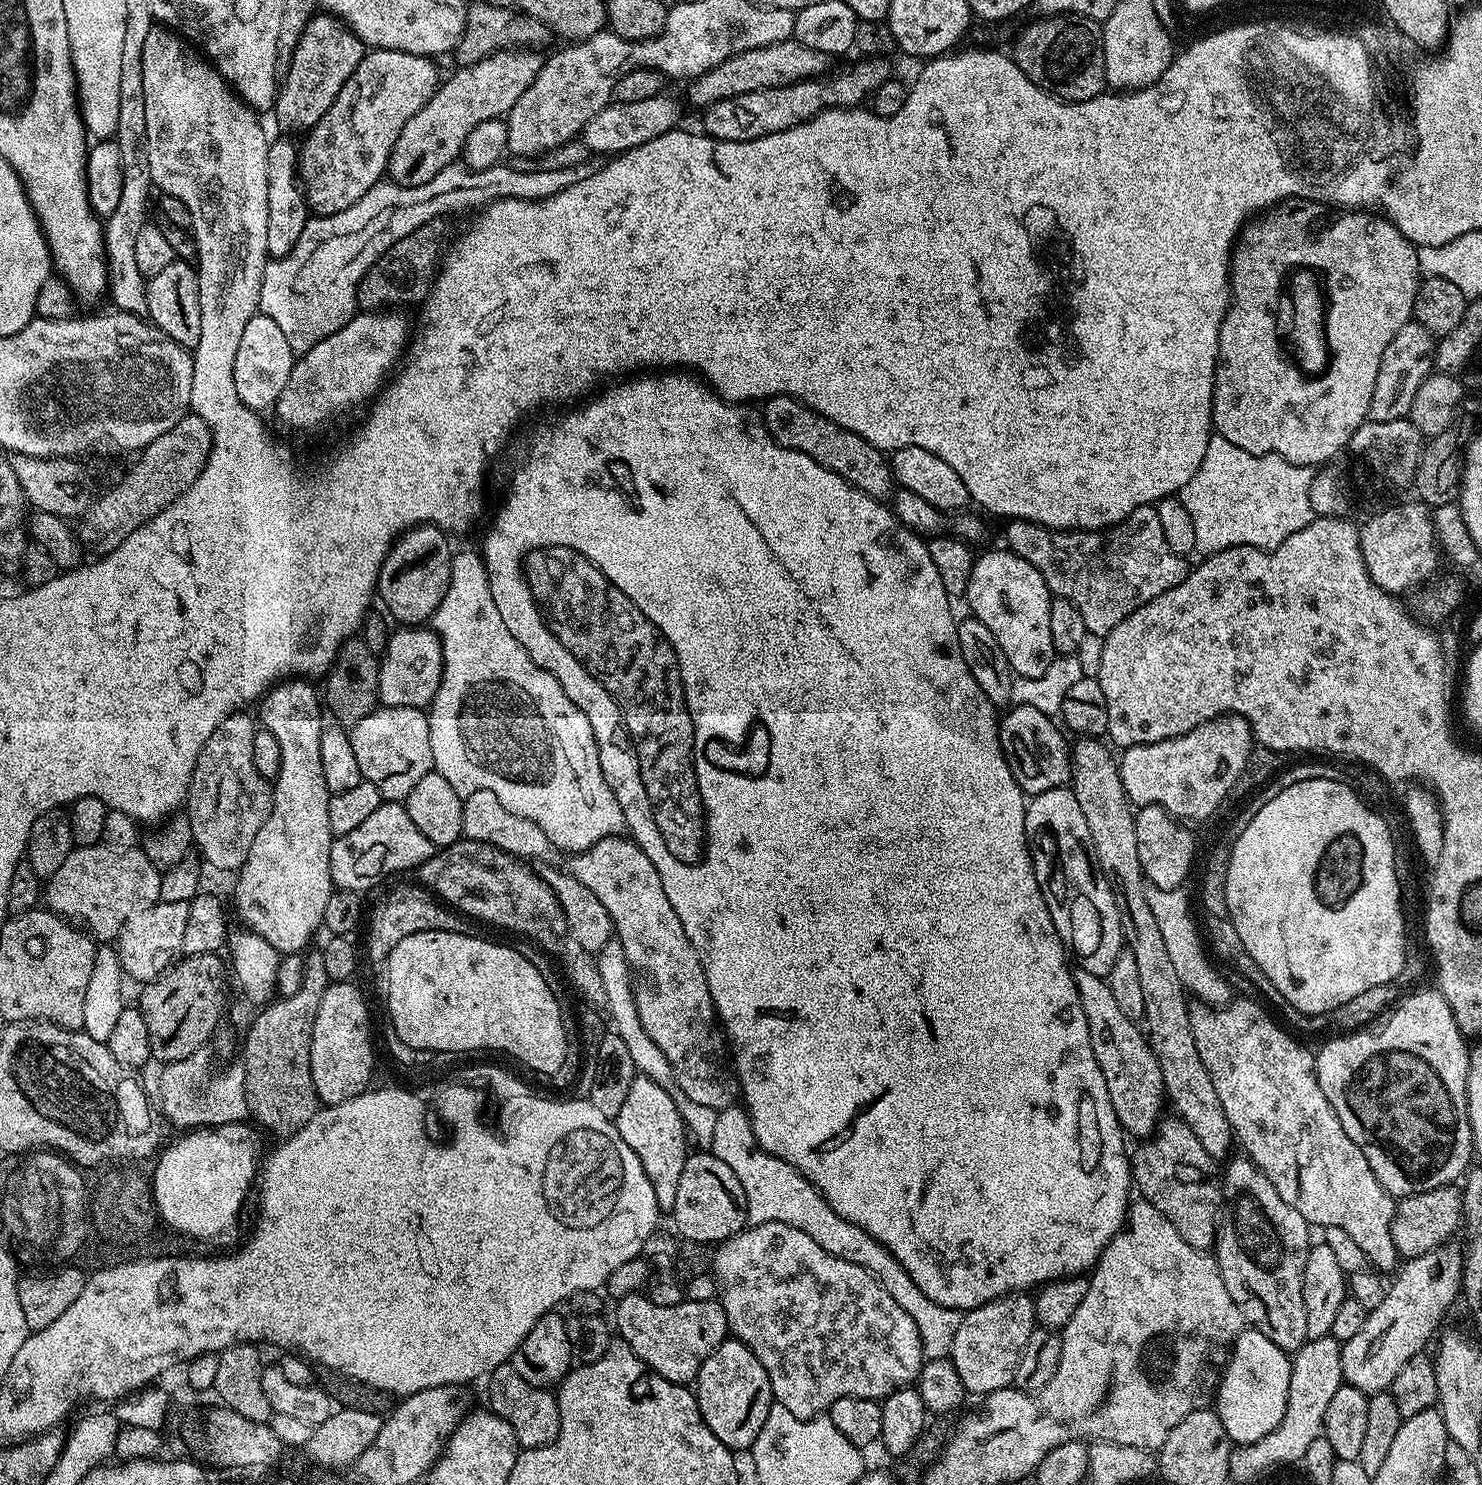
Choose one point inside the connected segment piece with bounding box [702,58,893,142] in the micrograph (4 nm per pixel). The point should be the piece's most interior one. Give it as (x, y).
(746, 116)

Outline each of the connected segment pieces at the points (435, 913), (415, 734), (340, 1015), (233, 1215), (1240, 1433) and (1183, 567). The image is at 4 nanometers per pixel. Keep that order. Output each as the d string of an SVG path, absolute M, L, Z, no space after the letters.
M408 884L405 888L394 889L385 898L384 905L372 917L370 917L371 915L367 917L368 946L366 946L366 956L376 956L376 960L388 963L388 959L384 957L384 952L389 955L392 952L388 949L388 944L398 946L398 942L402 942L402 938L410 938L410 934L469 931L469 921L463 915L457 914L453 909L445 906L427 888L413 884Z
M410 706L377 707L358 723L351 725L350 735L358 770L366 782L378 786L384 802L403 802L421 778L433 771L434 750L430 750L430 726L425 709Z
M332 982L318 1002L318 1014L314 1018L314 1030L310 1042L310 1078L314 1078L314 1090L321 1105L331 1106L350 1102L358 1094L369 1091L373 1083L372 1071L376 1068L376 1052L372 1049L372 1028L368 1025L368 1004L352 982Z
M246 1122L230 1123L228 1125L220 1125L215 1127L201 1127L186 1133L183 1133L182 1138L172 1143L164 1152L159 1153L159 1160L154 1170L155 1174L151 1177L152 1194L154 1198L155 1211L162 1222L166 1222L170 1227L190 1236L196 1238L214 1238L226 1231L228 1231L236 1222L238 1214L244 1204L244 1200L248 1194L248 1190L252 1184L255 1183L258 1167L260 1164L260 1157L258 1158L258 1136L248 1126Z
M1245 1327L1240 1337L1232 1343L1232 1354L1228 1358L1228 1364L1224 1367L1224 1374L1220 1377L1220 1387L1214 1393L1214 1410L1226 1426L1226 1434L1233 1445L1253 1444L1258 1438L1266 1438L1282 1422L1282 1414L1286 1414L1286 1402L1290 1390L1290 1370L1292 1361L1289 1353L1284 1352L1266 1334L1262 1334L1256 1328Z
M1153 505L1138 506L1121 524L1113 524L1104 530L1061 530L1047 528L1029 520L1008 520L1007 551L1018 554L1034 566L1042 574L1049 593L1062 600L1072 600L1074 606L1082 614L1082 622L1086 622L1089 633L1105 637L1108 631L1122 618L1134 614L1146 602L1158 598L1166 590L1178 586L1187 578L1190 564L1185 557L1174 554L1170 546L1166 546L1166 538L1162 535L1162 526L1158 522L1158 514Z

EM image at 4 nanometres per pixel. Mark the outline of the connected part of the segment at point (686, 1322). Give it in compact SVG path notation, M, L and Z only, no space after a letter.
M635 1292L621 1296L616 1304L616 1328L619 1339L625 1340L651 1371L675 1384L691 1385L706 1358L729 1335L726 1314L719 1299L694 1302L687 1298L678 1306L656 1304L647 1295Z

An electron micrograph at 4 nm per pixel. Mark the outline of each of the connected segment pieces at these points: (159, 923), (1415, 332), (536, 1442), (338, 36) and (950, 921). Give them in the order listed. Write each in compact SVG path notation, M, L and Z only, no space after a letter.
M159 901L141 908L122 926L118 937L118 951L123 975L147 982L161 976L176 963L182 953L182 934L186 934L188 904Z
M1409 322L1390 338L1390 346L1386 346L1386 354L1382 354L1382 362L1378 366L1378 378L1374 378L1374 394L1370 398L1368 416L1378 422L1405 419L1410 410L1410 402L1414 402L1414 394L1418 386L1434 371L1437 341L1426 330L1426 326Z
M511 1363L498 1366L487 1377L486 1383L488 1383L487 1407L506 1422L510 1422L517 1445L521 1449L541 1448L554 1442L560 1429L560 1419L558 1402L548 1388L539 1388L526 1382L526 1378L522 1378L522 1374L518 1374L518 1370L513 1368Z
M314 14L298 38L298 46L292 51L292 57L278 84L274 117L284 128L312 128L330 110L334 98L346 86L350 74L358 70L366 46L345 25L331 14Z
M664 370L664 371L661 371L661 372L660 372L660 373L659 373L659 374L636 374L636 375L633 375L633 376L632 376L632 377L631 377L631 378L624 378L624 379L621 379L621 380L620 380L620 381L619 381L619 382L616 382L616 383L613 383L613 384L616 384L616 385L614 385L614 386L613 386L613 388L608 388L608 389L606 389L606 390L605 390L605 392L604 392L604 393L602 393L602 394L601 394L601 396L596 396L596 395L593 395L593 396L592 396L592 397L591 397L591 398L588 398L588 399L585 399L585 400L584 400L584 401L583 401L583 403L581 403L581 404L580 404L580 405L579 405L579 406L576 406L576 407L580 407L580 406L581 406L581 408L576 408L576 409L574 409L574 410L573 410L573 412L568 412L568 413L566 413L566 414L565 414L565 416L560 416L560 417L558 417L558 418L557 418L557 420L552 420L552 421L550 421L550 422L549 422L549 424L540 424L540 425L538 425L538 426L537 426L537 428L536 428L536 429L534 429L534 430L533 430L533 432L532 432L532 437L530 437L530 438L529 438L529 440L528 440L528 453L526 453L526 454L525 454L525 456L524 456L524 461L522 461L522 462L521 462L521 464L520 464L520 465L518 465L518 466L517 466L517 468L516 468L516 469L514 469L514 470L513 470L513 472L512 472L512 477L510 477L510 478L509 478L509 480L508 480L508 493L506 493L506 494L505 494L505 496L504 496L504 501L502 501L502 502L501 502L501 504L500 504L500 509L498 509L498 510L497 510L497 512L496 512L496 517L494 517L494 518L493 518L493 520L492 520L492 525L490 525L490 526L489 526L489 528L488 528L488 529L486 529L486 530L485 530L485 532L484 532L484 548L483 548L483 547L482 547L482 557L483 557L483 559L484 559L484 565L485 565L485 566L486 566L486 570L487 570L487 571L488 571L488 581L489 581L489 582L490 582L490 598L494 598L494 606L498 606L498 614L502 614L502 622L506 622L506 630L510 630L510 634L514 634L514 638L515 638L515 639L516 639L516 641L518 641L518 643L519 643L519 644L520 644L520 645L521 645L521 646L522 646L522 650L526 650L526 654L530 654L530 658L531 658L531 659L532 659L532 660L533 660L533 662L534 662L534 663L535 663L535 664L537 664L537 665L538 665L538 667L540 667L540 668L541 668L541 669L542 669L542 670L546 670L546 671L547 671L547 672L549 672L549 673L550 673L550 674L554 674L554 678L558 678L558 682L559 682L559 683L560 683L560 685L561 685L561 686L562 686L562 690L566 690L566 698L570 698L570 702L574 702L574 706L578 706L578 710L582 710L582 714L586 714L586 718L590 718L590 730L594 730L594 738L595 738L595 739L596 739L596 745L597 745L597 746L598 746L598 762L599 762L599 763L600 763L600 765L601 765L601 766L602 766L602 774L603 774L603 775L604 775L604 777L605 777L605 778L606 778L606 782L607 782L607 783L608 783L608 785L609 785L609 786L610 786L610 790L611 790L611 791L612 791L612 793L613 793L613 794L614 794L614 798L618 798L618 806L622 806L622 814L623 814L623 815L624 815L624 823L625 823L625 825L626 825L626 828L627 828L627 831L628 831L628 832L629 832L629 833L630 833L630 836L631 836L631 839L633 839L633 840L635 840L635 842L636 842L636 844L637 844L637 846L639 846L639 847L640 847L640 848L641 848L641 849L642 849L642 850L643 850L643 851L644 851L644 853L645 853L645 854L646 854L646 858L650 858L650 862L654 862L654 870L658 870L658 878L662 878L662 890L666 890L666 898L670 898L670 906L674 906L674 914L678 914L678 922L682 922L682 930L686 930L686 938L690 938L690 942L691 942L691 943L692 943L692 945L693 945L693 946L694 946L694 950L695 950L695 951L696 951L696 953L697 953L697 954L698 954L698 958L699 958L699 959L700 959L700 961L701 961L701 962L702 962L702 970L703 970L703 971L704 971L704 973L705 973L705 974L706 974L706 986L710 986L710 998L711 998L711 999L712 999L712 1001L713 1001L713 1002L714 1002L714 1006L715 1006L715 1007L716 1007L716 1017L717 1017L717 1018L719 1018L719 1020L720 1020L720 1022L721 1022L721 1025L722 1025L722 1027L723 1027L723 1029L724 1029L724 1035L725 1035L725 1037L726 1037L726 1039L727 1039L727 1042L728 1042L728 1047L729 1047L729 1049L730 1049L730 1063L731 1063L731 1065L732 1065L732 1067L733 1067L733 1069L734 1069L734 1071L735 1071L735 1074L736 1074L736 1078L737 1078L737 1081L738 1081L738 1083L739 1083L739 1086L740 1086L740 1096L741 1096L741 1097L742 1097L742 1104L743 1104L743 1107L744 1107L744 1108L745 1108L745 1109L746 1109L746 1111L747 1111L747 1113L748 1113L748 1117L749 1117L749 1118L750 1118L750 1119L751 1119L751 1120L752 1120L752 1129L753 1129L753 1130L754 1130L754 1138L755 1138L755 1139L756 1139L756 1141L757 1141L757 1142L758 1142L758 1146L759 1146L759 1147L760 1147L760 1148L761 1148L761 1149L762 1149L762 1150L766 1150L766 1151L767 1151L767 1152L769 1152L769 1153L770 1153L770 1154L771 1154L771 1155L772 1155L772 1156L773 1156L773 1157L774 1157L774 1158L782 1158L782 1159L783 1159L783 1160L784 1160L784 1161L786 1161L786 1162L787 1162L787 1164L789 1164L789 1165L790 1165L790 1166L794 1166L794 1167L795 1167L795 1168L796 1168L796 1169L798 1169L798 1170L799 1170L799 1172L801 1172L801 1173L802 1173L802 1175L804 1175L804 1176L805 1176L805 1178L806 1178L806 1179L808 1179L808 1181L810 1181L810 1183L812 1183L812 1185L813 1185L813 1186L815 1186L815 1188L817 1188L817 1189L818 1189L818 1190L819 1190L819 1191L820 1191L820 1193L821 1193L821 1194L822 1194L822 1198L826 1198L826 1202L827 1202L827 1203L828 1203L828 1205L829 1205L829 1206L830 1206L830 1207L831 1207L831 1208L832 1208L832 1209L834 1209L834 1211L836 1211L836 1212L837 1212L837 1213L838 1213L838 1215L839 1215L839 1216L841 1216L841 1217L842 1217L842 1218L846 1218L846 1222L854 1222L854 1226L858 1226L858 1227L859 1227L859 1228L861 1228L861 1229L862 1229L862 1230L866 1230L866 1234L870 1234L870 1235L871 1235L871 1236L872 1236L872 1237L874 1237L874 1239L876 1239L876 1240L877 1240L877 1241L878 1241L878 1243L880 1243L880 1245L882 1245L882 1246L883 1246L883 1247L884 1247L884 1248L885 1248L885 1249L886 1249L886 1250L890 1250L890 1254L891 1254L891 1255L892 1255L892 1256L893 1256L893 1258L895 1258L895 1260L896 1260L896 1261L897 1261L897 1262L898 1262L898 1263L900 1263L900 1265L901 1265L901 1266L902 1266L902 1270L906 1270L906 1274L910 1274L910 1278L914 1278L914 1286L918 1286L918 1290L922 1290L922 1294L926 1294L926 1298L930 1298L930 1302L934 1302L934 1303L935 1303L935 1304L937 1304L937 1305L938 1305L938 1306L946 1306L946 1307L947 1307L947 1308L954 1308L954 1309L957 1309L957 1310L967 1310L967 1309L969 1309L969 1308L977 1308L977 1307L978 1307L978 1306L982 1306L982 1305L983 1305L983 1304L985 1304L985 1303L986 1303L986 1302L990 1302L990 1301L991 1301L991 1300L997 1300L997 1299L998 1299L998 1297L999 1297L999 1296L1002 1296L1002 1295L1005 1295L1005 1294L1007 1294L1007 1293L1010 1293L1010 1292L1024 1292L1024 1291L1025 1291L1025 1290L1036 1290L1036 1289L1039 1289L1039 1288L1040 1288L1040 1287L1041 1287L1041 1286L1043 1286L1043 1285L1046 1285L1046 1284L1048 1284L1048 1283L1049 1283L1049 1282L1050 1282L1050 1281L1051 1281L1051 1280L1063 1280L1063 1279L1064 1279L1064 1277L1066 1277L1066 1276L1078 1276L1078 1275L1081 1275L1081 1274L1084 1274L1084 1273L1087 1273L1087 1272L1088 1272L1088 1271L1089 1271L1089 1270L1091 1270L1091 1269L1093 1269L1093 1268L1095 1268L1095 1267L1096 1267L1096 1262L1097 1262L1097 1260L1099 1260L1099 1259L1100 1259L1100 1256L1101 1256L1101 1255L1102 1255L1102 1253L1103 1253L1103 1252L1104 1252L1104 1247L1105 1247L1105 1246L1107 1246L1107 1245L1108 1245L1108 1243L1109 1243L1109 1242L1110 1242L1110 1241L1111 1241L1111 1240L1113 1240L1113 1238L1114 1238L1114 1237L1115 1237L1115 1236L1116 1236L1116 1235L1118 1235L1118 1233L1119 1233L1119 1232L1120 1232L1120 1229L1121 1229L1121 1228L1123 1228L1123 1227L1124 1227L1124 1221L1125 1221L1125 1219L1126 1219L1126 1217L1127 1217L1127 1214L1128 1214L1128 1209L1129 1209L1129 1207L1130 1207L1130 1199L1129 1199L1129 1200L1128 1200L1128 1188L1129 1188L1129 1192L1130 1192L1130 1189L1131 1189L1131 1188L1132 1188L1132 1187L1133 1187L1133 1183L1132 1183L1132 1169L1131 1169L1131 1167L1130 1167L1130 1156L1129 1156L1129 1153L1128 1153L1128 1152L1127 1152L1127 1151L1126 1151L1126 1152L1125 1152L1125 1153L1124 1153L1124 1140L1125 1140L1125 1141L1126 1141L1126 1133L1125 1133L1125 1131L1124 1131L1124 1129L1123 1129L1123 1128L1121 1128L1121 1127L1120 1127L1120 1123L1119 1123L1119 1122L1118 1122L1118 1118L1117 1118L1117 1117L1116 1117L1116 1115L1115 1115L1115 1114L1114 1114L1114 1106L1110 1106L1110 1094L1106 1094L1106 1078L1102 1078L1102 1070L1098 1070L1098 1062L1097 1062L1097 1061L1096 1061L1096 1059L1095 1059L1095 1058L1094 1058L1094 1050L1093 1050L1093 1049L1092 1049L1092 1047L1091 1047L1091 1046L1090 1046L1090 1030L1089 1030L1089 1029L1088 1029L1088 1023L1087 1023L1087 1022L1086 1022L1086 1014L1082 1014L1082 1002L1081 1002L1081 1001L1080 1001L1080 995L1079 995L1079 994L1078 994L1078 990L1077 990L1077 989L1076 989L1076 978L1075 978L1075 975L1074 975L1074 972L1073 972L1073 969L1072 969L1072 968L1071 968L1071 967L1070 967L1070 968L1069 968L1069 969L1068 969L1068 960L1069 960L1069 964L1070 964L1070 956L1069 956L1069 953L1068 953L1068 952L1067 952L1067 951L1066 951L1066 949L1065 949L1065 946L1064 946L1064 944L1063 944L1063 942L1061 942L1061 941L1060 941L1060 935L1059 935L1059 934L1058 934L1058 930L1054 930L1054 922L1053 922L1053 921L1052 921L1052 919L1051 919L1051 918L1050 918L1050 910L1049 910L1049 909L1048 909L1048 907L1047 907L1047 906L1046 906L1046 902L1045 902L1045 901L1044 901L1044 894L1043 894L1043 891L1042 891L1042 881L1041 881L1041 879L1040 879L1040 877L1039 877L1039 875L1038 875L1038 873L1037 873L1037 871L1036 871L1036 866L1035 866L1035 863L1034 863L1034 857L1033 857L1033 855L1032 855L1032 853L1031 853L1031 851L1030 851L1030 845L1029 845L1029 842L1028 842L1028 839L1027 839L1027 838L1026 838L1026 834L1025 834L1025 833L1024 833L1024 809L1025 809L1025 807L1026 807L1026 794L1025 794L1025 793L1024 793L1024 792L1023 792L1023 791L1022 791L1022 790L1021 790L1021 789L1020 789L1020 787L1019 787L1019 786L1018 786L1018 782L1014 782L1014 774L1010 774L1010 766L1009 766L1009 765L1008 765L1008 763L1007 763L1007 762L1006 762L1006 758L1005 758L1005 757L1004 757L1004 751L1003 751L1003 750L1002 750L1002 746L1001 746L1001 745L1000 745L1000 720L999 720L999 719L998 719L998 708L997 708L997 705L994 705L994 704L992 704L992 703L991 703L991 702L990 702L990 698L986 698L986 694L982 694L982 686L978 686L978 682L974 682L974 674L970 674L970 666L966 666L966 658L962 658L962 646L961 646L961 645L960 645L960 643L959 643L959 642L958 642L958 630L957 630L957 629L956 629L956 626L957 626L957 623L958 623L958 620L957 620L957 617L955 617L955 618L954 618L954 617L952 617L952 604L953 604L953 601L952 601L952 600L951 600L951 599L950 599L950 597L949 597L949 595L948 595L948 591L947 591L947 590L946 590L946 586L942 586L942 578L941 578L941 577L940 577L940 576L939 576L939 574L938 574L938 569L936 569L936 567L935 567L935 566L934 566L934 558L930 558L930 550L929 550L929 549L928 549L928 545L927 545L927 543L925 543L925 541L924 541L924 540L923 540L923 539L921 539L921 537L920 537L920 536L919 536L919 535L917 535L917 533L915 533L915 532L913 532L913 531L912 531L912 529L911 529L911 528L907 528L907 527L906 527L906 526L905 526L905 525L904 525L904 524L903 524L903 523L902 523L902 521L901 521L901 520L899 520L899 518L898 518L898 517L897 517L897 516L896 516L896 513L895 513L895 511L893 511L893 509L892 509L892 508L891 508L891 507L889 507L889 505L888 505L888 504L887 504L887 503L885 503L885 501L882 501L882 500L875 500L875 499L874 499L874 498L873 498L873 496L871 496L871 495L870 495L870 494L866 494L866 493L865 493L865 492L863 492L863 491L862 491L862 490L858 490L858 489L857 489L857 488L855 488L855 486L854 486L854 485L852 485L852 484L851 484L851 483L850 483L850 482L846 482L846 481L845 481L845 480L843 480L843 479L842 479L842 478L841 478L841 476L839 476L839 475L838 475L838 474L834 474L834 473L833 473L833 472L831 472L831 471L830 471L830 470L826 470L826 466L818 466L818 462L814 462L814 458L810 458L810 457L809 457L809 456L807 456L807 455L806 455L806 454L802 454L802 453L801 453L801 452L799 452L799 451L798 451L798 450L790 450L790 449L789 449L789 448L784 448L784 447L783 447L783 446L781 446L781 445L780 445L780 444L777 444L777 443L776 443L776 439L774 439L774 437L772 437L772 435L771 435L771 434L770 434L770 430L769 430L769 429L768 429L768 427L766 427L766 426L765 426L765 424L764 424L764 417L763 417L763 415L761 415L761 413L760 413L760 412L759 412L759 411L757 411L757 409L756 409L756 412L755 412L755 410L754 410L754 409L752 409L752 408L755 408L755 407L752 407L752 406L749 406L749 405L748 405L748 404L747 404L747 403L744 403L744 402L729 402L729 401L727 401L727 400L722 400L722 399L720 399L720 397L719 397L719 396L717 396L717 395L716 395L716 393L715 393L715 392L713 392L713 391L712 391L712 389L711 389L711 388L709 388L709 387L708 387L708 385L707 385L707 383L705 383L705 381L704 381L704 380L703 380L703 379L700 379L700 378L697 378L697 377L696 377L696 376L695 376L695 375L692 375L692 374L689 374L689 373L688 373L688 372L687 372L687 371L684 371L684 370Z

